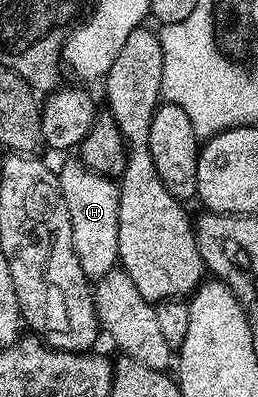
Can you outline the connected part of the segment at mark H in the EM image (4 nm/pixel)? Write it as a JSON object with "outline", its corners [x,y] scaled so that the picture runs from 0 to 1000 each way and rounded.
{"outline":[[[306,401],[264,406],[225,426],[225,453],[271,542],[271,582],[302,662],[318,662],[318,683],[345,703],[403,698],[457,662],[461,463],[430,446],[399,446],[333,423]]]}

